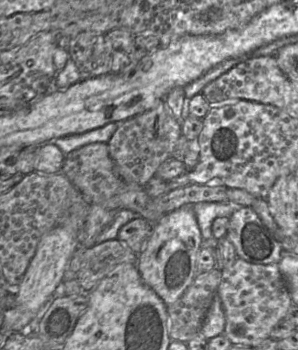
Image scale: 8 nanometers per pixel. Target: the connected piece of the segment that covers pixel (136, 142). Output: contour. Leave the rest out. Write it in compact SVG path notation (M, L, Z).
M165 101L153 109L123 121L109 142L109 154L119 175L127 182L144 186L158 167L170 157L182 139L182 122L169 112Z

